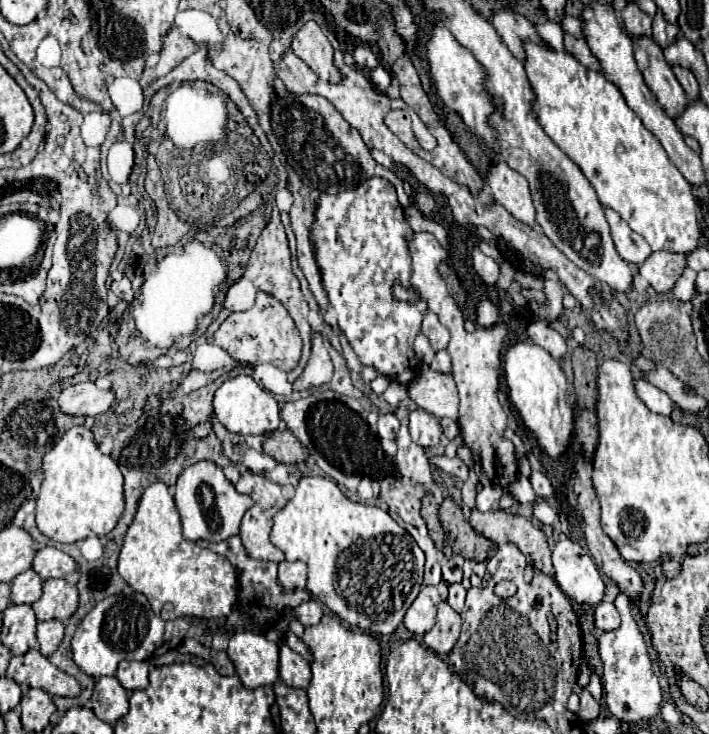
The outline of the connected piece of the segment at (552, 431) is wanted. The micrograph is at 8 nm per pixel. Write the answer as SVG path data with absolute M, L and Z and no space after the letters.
M516 342L504 356L504 376L508 384L508 398L518 410L522 422L536 436L538 444L558 458L572 440L572 406L566 402L566 376L542 346L532 342Z

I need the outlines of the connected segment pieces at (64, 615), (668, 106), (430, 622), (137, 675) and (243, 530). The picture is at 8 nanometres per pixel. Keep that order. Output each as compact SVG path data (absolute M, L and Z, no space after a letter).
M44 580L42 598L32 604L38 622L44 620L60 620L66 622L78 604L76 586L66 580Z
M638 36L634 38L634 52L644 82L648 84L656 100L662 104L662 108L668 112L668 116L676 118L676 112L684 108L688 98L680 88L670 64L666 62L662 48L654 42L654 38Z
M424 586L418 594L418 598L414 600L414 604L408 608L406 616L404 616L404 626L412 632L412 634L426 634L432 626L434 626L434 618L436 618L436 608L442 602L436 586Z
M122 660L118 664L116 678L128 692L138 690L138 688L146 688L148 686L148 664L146 662Z
M246 472L236 484L234 484L236 492L240 494L248 494L254 500L254 506L244 514L242 524L240 524L240 538L242 538L242 546L246 548L246 554L254 560L270 560L280 564L284 560L284 552L280 552L272 542L270 542L270 530L272 530L272 518L274 514L286 504L286 498L282 496L282 488L270 480L266 480L260 474L252 474Z

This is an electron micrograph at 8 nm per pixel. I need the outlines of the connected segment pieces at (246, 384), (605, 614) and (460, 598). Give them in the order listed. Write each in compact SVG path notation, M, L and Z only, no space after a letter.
M246 374L228 378L216 390L212 406L214 406L216 418L234 434L242 434L242 436L268 434L268 432L274 432L278 428L278 424L280 424L276 398L268 390L264 390L252 376L246 376Z
M600 602L600 604L594 608L594 624L596 624L596 628L602 630L602 632L616 630L616 628L620 626L620 616L618 616L614 604Z
M453 583L448 586L450 594L448 594L448 604L456 610L462 612L464 608L464 598L466 598L466 588L461 583Z

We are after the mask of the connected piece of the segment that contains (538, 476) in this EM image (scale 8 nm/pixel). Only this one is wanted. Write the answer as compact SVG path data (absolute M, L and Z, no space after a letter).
M532 470L532 474L530 474L530 484L532 484L534 492L536 492L540 498L550 498L550 496L554 494L550 480L548 480L542 472L538 472L538 470Z

